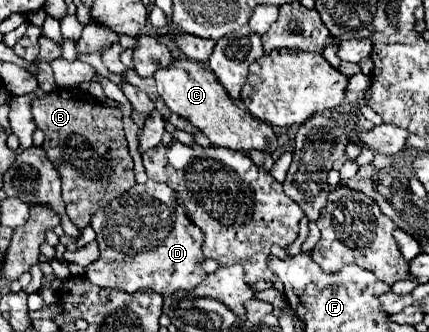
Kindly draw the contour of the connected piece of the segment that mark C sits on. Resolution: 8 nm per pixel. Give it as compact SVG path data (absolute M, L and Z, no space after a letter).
M190 59L174 61L170 69L158 69L154 79L158 85L158 95L168 105L168 109L188 119L210 139L212 145L236 149L242 153L248 153L252 149L274 153L278 149L278 139L274 135L272 125L268 125L266 121L258 123L258 119L254 119L246 109L232 101L226 89L222 89L218 79L214 77L214 73L202 67L202 63Z

